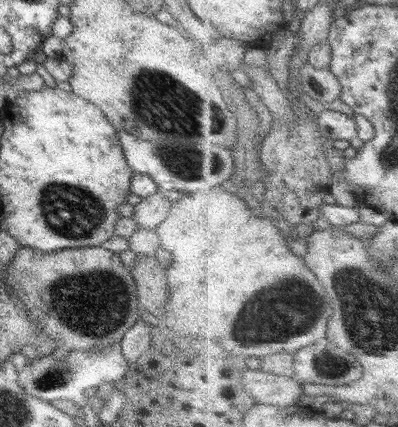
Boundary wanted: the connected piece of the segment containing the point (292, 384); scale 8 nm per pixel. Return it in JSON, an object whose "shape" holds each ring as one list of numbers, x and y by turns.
{"shape":[[246,368,244,384,260,404,290,407,290,405,298,405,298,401,305,395,305,384,296,377,275,375,262,369,250,370]]}

